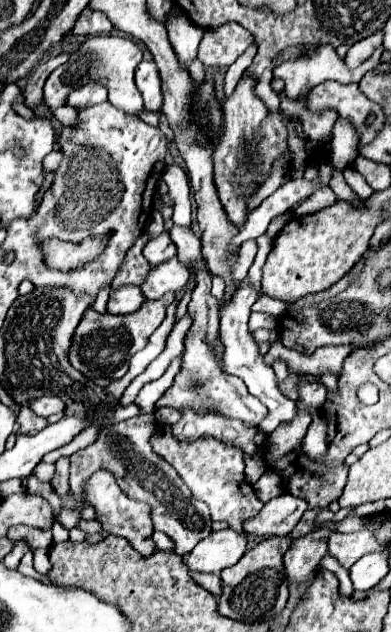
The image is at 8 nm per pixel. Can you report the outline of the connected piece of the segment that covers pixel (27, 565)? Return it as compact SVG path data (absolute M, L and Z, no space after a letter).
M30 549L22 558L17 570L26 575L31 576L45 584L50 584L51 580L44 575L38 574L33 567L33 550Z

